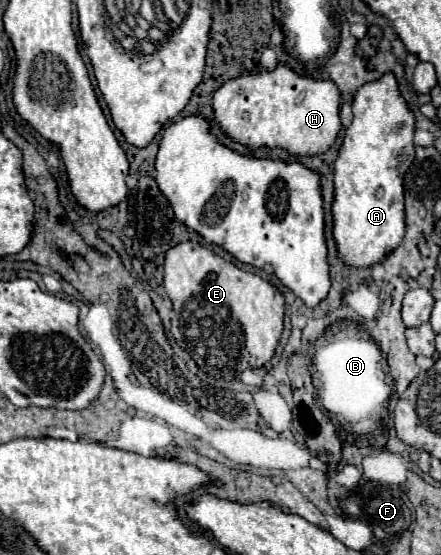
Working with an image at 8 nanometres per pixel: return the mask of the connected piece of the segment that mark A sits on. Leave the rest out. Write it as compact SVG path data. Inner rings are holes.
M386 72L382 78L364 84L352 100L352 122L346 126L346 136L334 164L334 238L338 246L338 256L350 266L372 266L378 260L384 260L400 240L404 238L404 192L402 178L398 176L398 152L404 150L408 158L414 158L414 124L416 116L410 110L408 102L400 96L398 80L392 72Z

